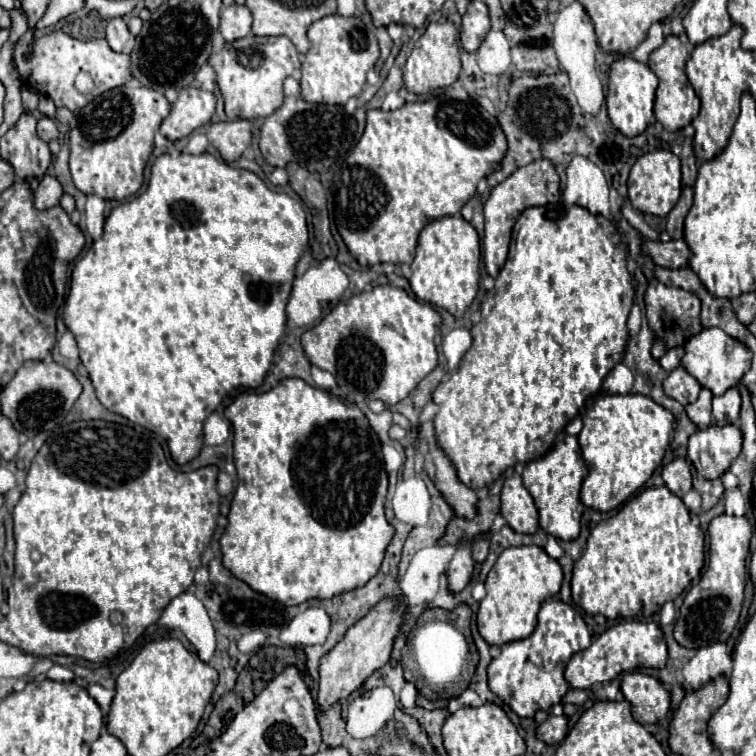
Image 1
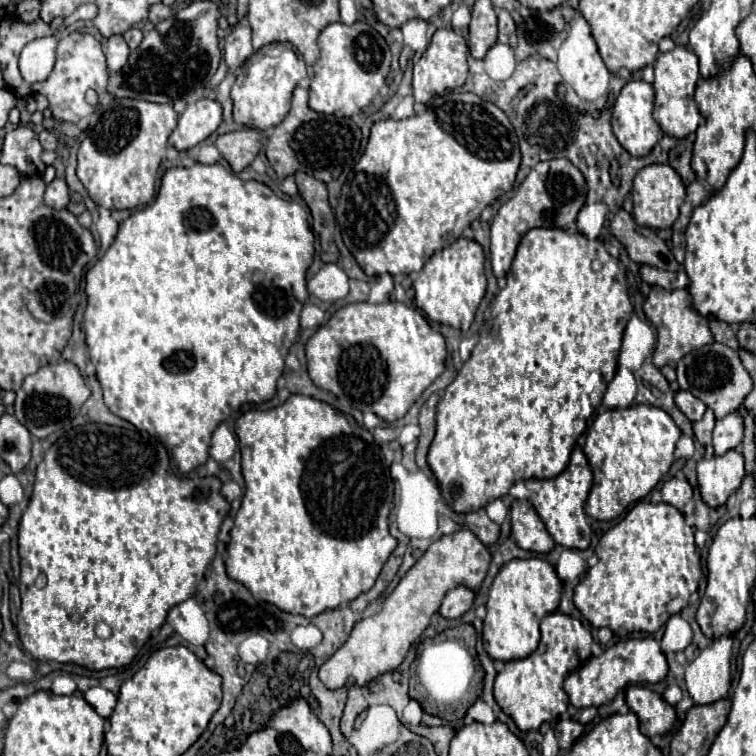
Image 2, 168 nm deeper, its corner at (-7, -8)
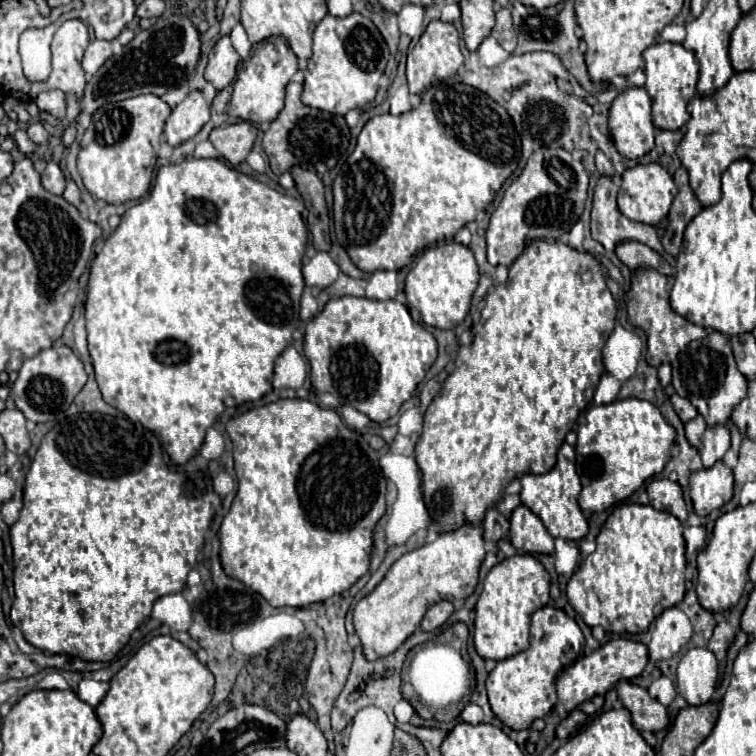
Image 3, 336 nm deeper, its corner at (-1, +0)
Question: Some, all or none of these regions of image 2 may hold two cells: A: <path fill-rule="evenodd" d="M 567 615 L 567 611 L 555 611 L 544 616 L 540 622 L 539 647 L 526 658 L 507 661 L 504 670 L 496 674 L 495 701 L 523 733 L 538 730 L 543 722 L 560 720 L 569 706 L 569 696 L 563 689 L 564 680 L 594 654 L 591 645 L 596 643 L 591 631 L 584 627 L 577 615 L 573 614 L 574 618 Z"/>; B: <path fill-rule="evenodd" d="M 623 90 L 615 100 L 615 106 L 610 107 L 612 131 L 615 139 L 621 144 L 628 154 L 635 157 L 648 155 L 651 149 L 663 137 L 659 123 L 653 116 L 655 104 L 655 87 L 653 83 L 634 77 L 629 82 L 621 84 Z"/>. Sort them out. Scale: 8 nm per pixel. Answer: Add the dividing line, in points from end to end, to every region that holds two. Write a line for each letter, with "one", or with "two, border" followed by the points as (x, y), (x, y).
A: one
B: one

